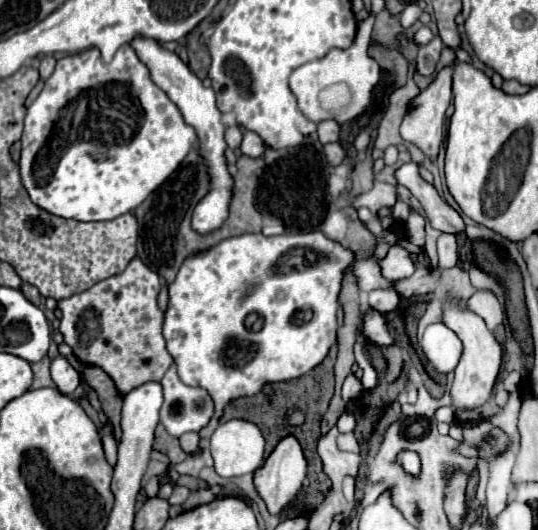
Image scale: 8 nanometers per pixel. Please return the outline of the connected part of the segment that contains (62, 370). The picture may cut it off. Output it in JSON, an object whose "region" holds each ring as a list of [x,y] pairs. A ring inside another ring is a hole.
{"region":[[[61,354],[51,362],[51,378],[63,394],[71,394],[79,386],[79,372]]]}

